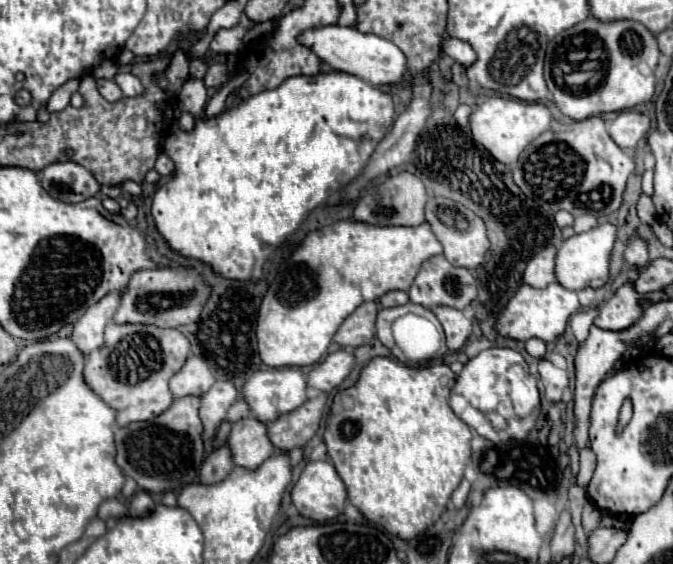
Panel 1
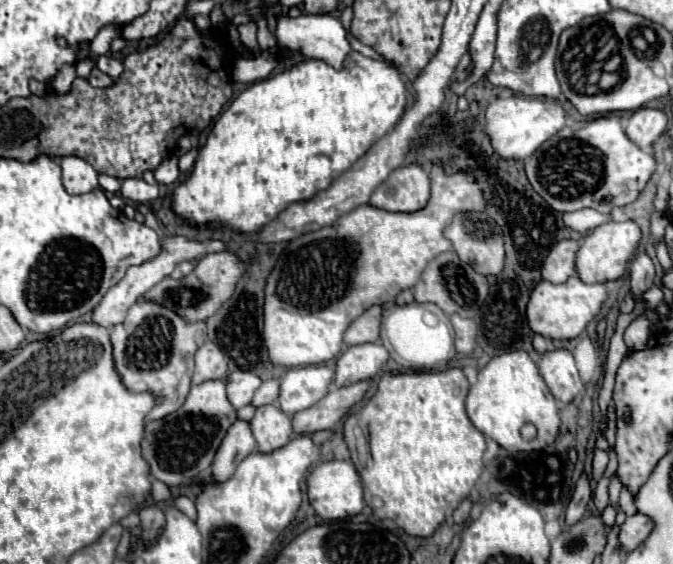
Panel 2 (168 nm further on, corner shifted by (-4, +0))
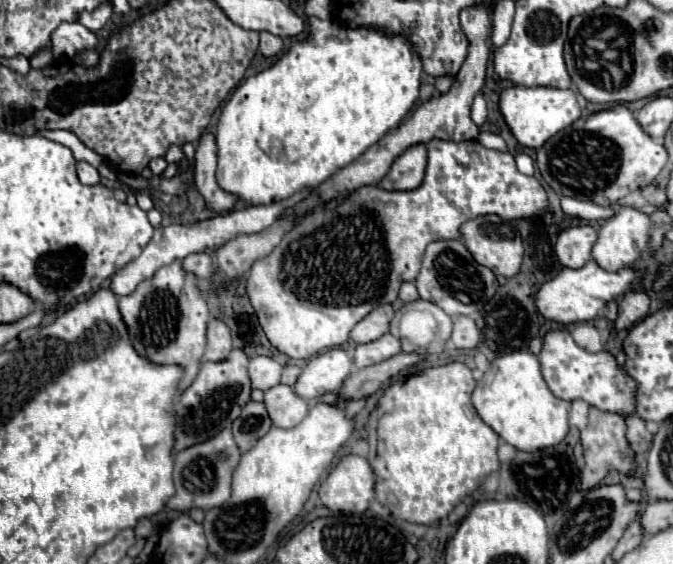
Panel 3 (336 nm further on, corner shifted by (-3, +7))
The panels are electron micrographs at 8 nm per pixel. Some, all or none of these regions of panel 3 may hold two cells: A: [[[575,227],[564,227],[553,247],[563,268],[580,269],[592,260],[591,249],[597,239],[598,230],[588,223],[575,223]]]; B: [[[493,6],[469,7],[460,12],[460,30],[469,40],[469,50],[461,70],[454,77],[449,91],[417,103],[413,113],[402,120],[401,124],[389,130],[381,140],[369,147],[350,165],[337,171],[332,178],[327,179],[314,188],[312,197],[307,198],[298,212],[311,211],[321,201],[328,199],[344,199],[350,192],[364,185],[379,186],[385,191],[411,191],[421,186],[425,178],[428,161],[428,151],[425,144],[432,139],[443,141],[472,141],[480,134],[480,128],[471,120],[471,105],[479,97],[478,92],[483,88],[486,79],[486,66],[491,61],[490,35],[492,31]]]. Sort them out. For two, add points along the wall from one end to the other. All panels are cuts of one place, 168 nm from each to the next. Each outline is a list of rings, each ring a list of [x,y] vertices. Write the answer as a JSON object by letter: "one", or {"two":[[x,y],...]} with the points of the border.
{"A":"one","B":{"two":[[424,144],[417,143],[409,146],[390,165],[388,171],[378,182],[378,185]]}}

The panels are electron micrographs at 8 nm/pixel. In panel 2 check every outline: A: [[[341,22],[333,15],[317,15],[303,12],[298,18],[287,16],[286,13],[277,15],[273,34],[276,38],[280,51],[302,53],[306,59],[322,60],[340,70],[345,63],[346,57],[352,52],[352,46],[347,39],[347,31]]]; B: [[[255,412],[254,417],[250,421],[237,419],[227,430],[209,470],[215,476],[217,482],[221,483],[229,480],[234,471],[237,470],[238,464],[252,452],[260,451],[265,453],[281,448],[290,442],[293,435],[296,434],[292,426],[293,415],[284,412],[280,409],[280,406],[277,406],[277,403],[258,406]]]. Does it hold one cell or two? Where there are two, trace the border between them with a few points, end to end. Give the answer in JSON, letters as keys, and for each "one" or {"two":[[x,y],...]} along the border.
{"A":"one","B":{"two":[[249,421],[253,436],[257,450]]}}

